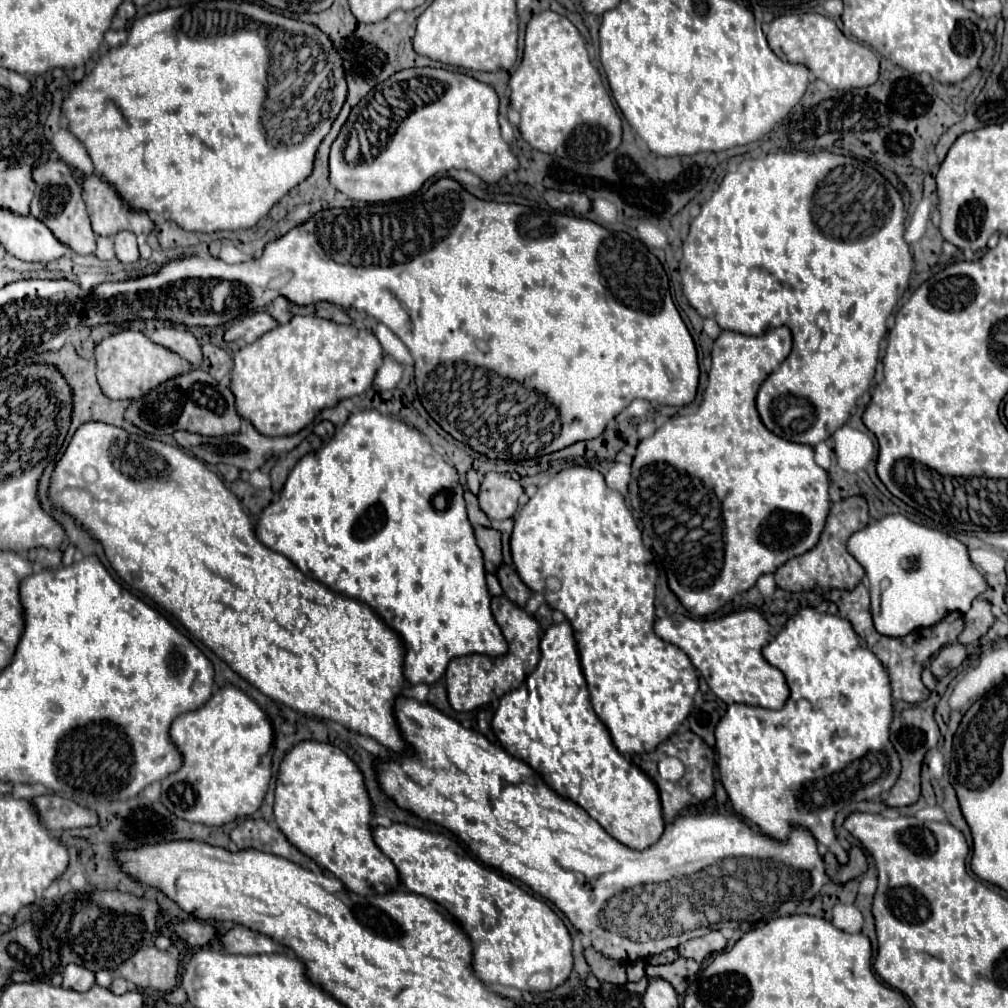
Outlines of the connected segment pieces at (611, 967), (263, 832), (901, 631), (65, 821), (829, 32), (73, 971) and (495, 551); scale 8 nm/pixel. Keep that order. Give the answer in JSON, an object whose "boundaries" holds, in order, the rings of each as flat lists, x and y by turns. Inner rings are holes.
{"boundaries":[[[593,947,585,949,585,959,587,959,587,965,589,965,591,973,599,981,607,981,607,983,613,983,613,985,621,985,621,983,627,981,625,965,621,963,621,967,619,967,619,961,609,959,609,957,603,957]],[[263,819,243,821,239,827,235,827,231,831,231,839,235,841,235,845,239,849,251,847,251,849,259,849,265,853,285,857,285,859,301,865,301,867,309,865,309,857,303,855,299,849,295,849,277,827,271,827]],[[887,515,853,533,847,549,863,565,869,587,881,591,879,611,871,613,875,629,887,637,905,637,919,627,931,627,949,611,967,613,973,599,989,587,973,567,967,545,947,533,911,523,903,515]],[[39,795,33,797,31,803,37,807,37,815,41,815,41,823,45,823,47,831,89,827,97,823,97,815,93,811,57,795]],[[801,13,801,15,781,15,771,21,767,41,775,55,789,63,801,63,809,71,823,79,831,89,853,89,869,87,879,77,879,59,873,49,865,47,859,41,847,39,833,19,819,13]],[[69,964,62,972,62,987,73,989,73,991,87,991,95,983,95,975,81,967,81,965]],[[475,527,475,539,483,553,485,569,495,573,501,565,501,533,495,527]]]}

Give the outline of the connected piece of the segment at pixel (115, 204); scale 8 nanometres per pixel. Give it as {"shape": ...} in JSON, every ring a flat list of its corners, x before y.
{"shape":[[97,175,83,181,83,199,97,235,115,235,123,229,129,229,135,235,149,235,155,229,155,223,147,213,127,211,115,189]]}

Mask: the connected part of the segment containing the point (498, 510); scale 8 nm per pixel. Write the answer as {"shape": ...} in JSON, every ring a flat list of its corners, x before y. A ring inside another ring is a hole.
{"shape":[[487,473,479,489,479,505,485,515,493,521,513,517,517,511,517,499,523,493,519,481,511,479,507,473]]}

